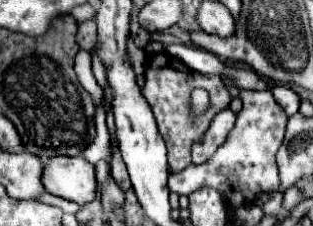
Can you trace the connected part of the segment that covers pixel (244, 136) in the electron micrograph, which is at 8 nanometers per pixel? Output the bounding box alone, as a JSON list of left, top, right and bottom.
[169,91,287,209]

